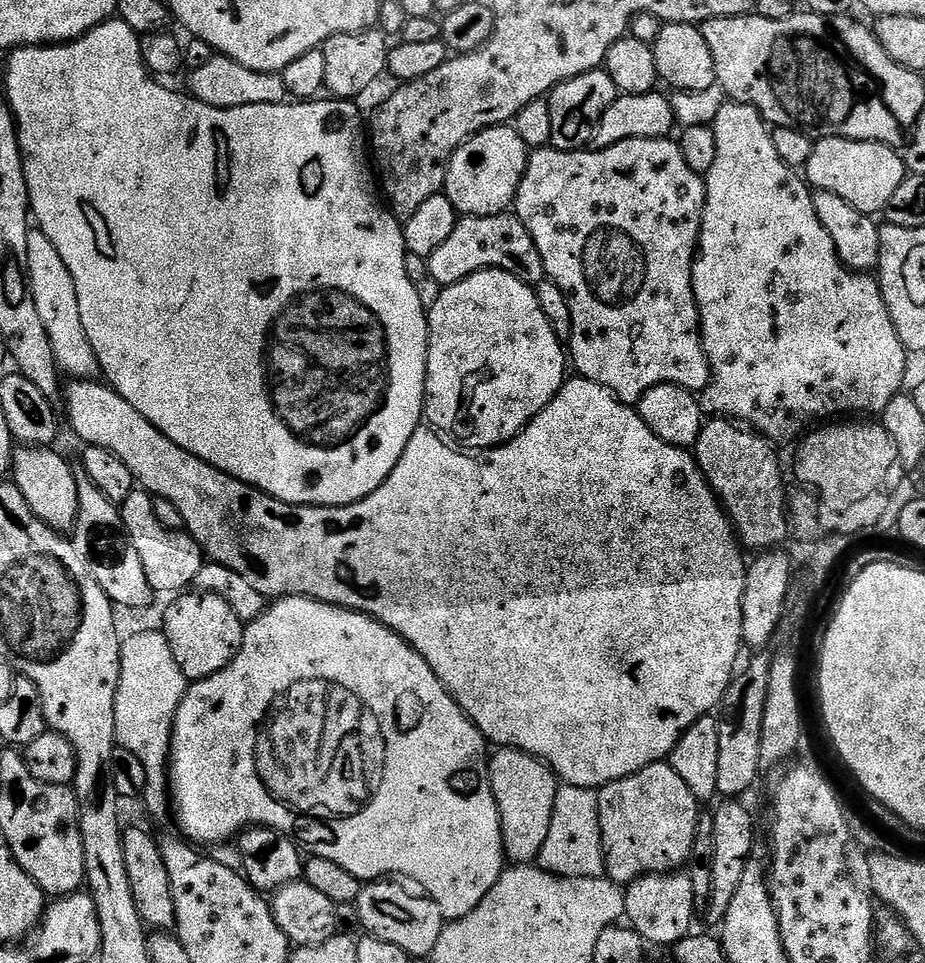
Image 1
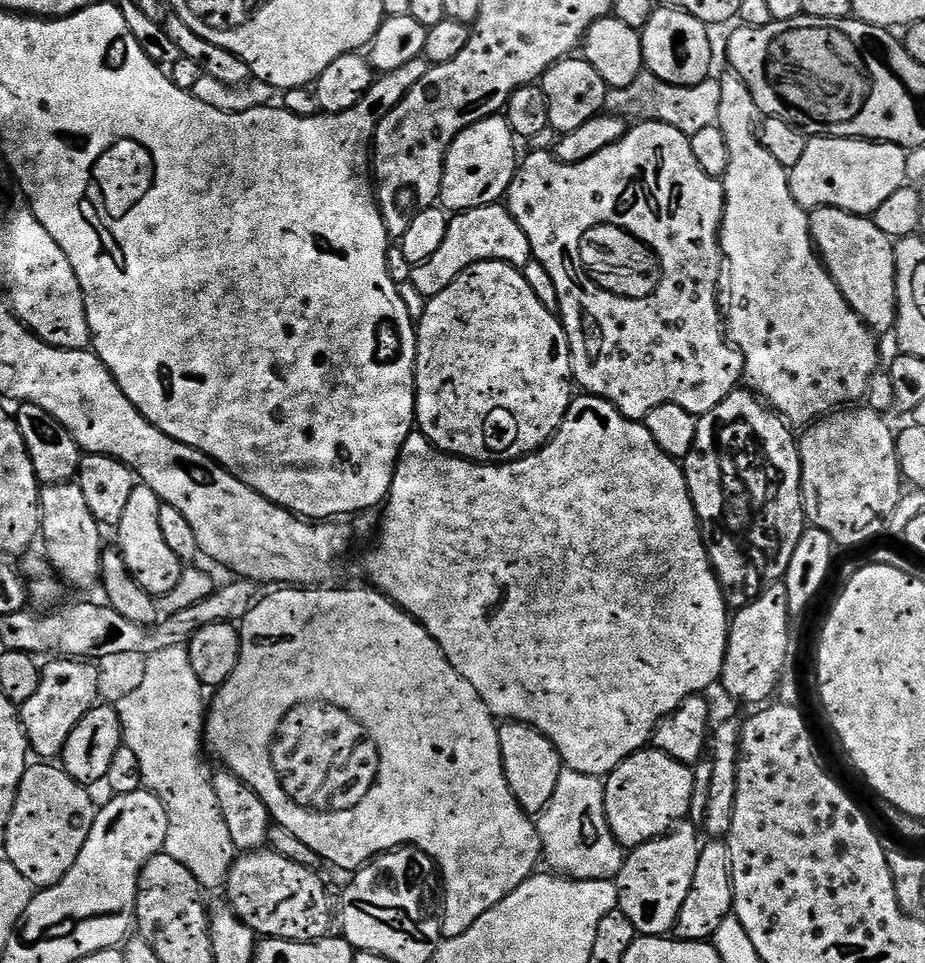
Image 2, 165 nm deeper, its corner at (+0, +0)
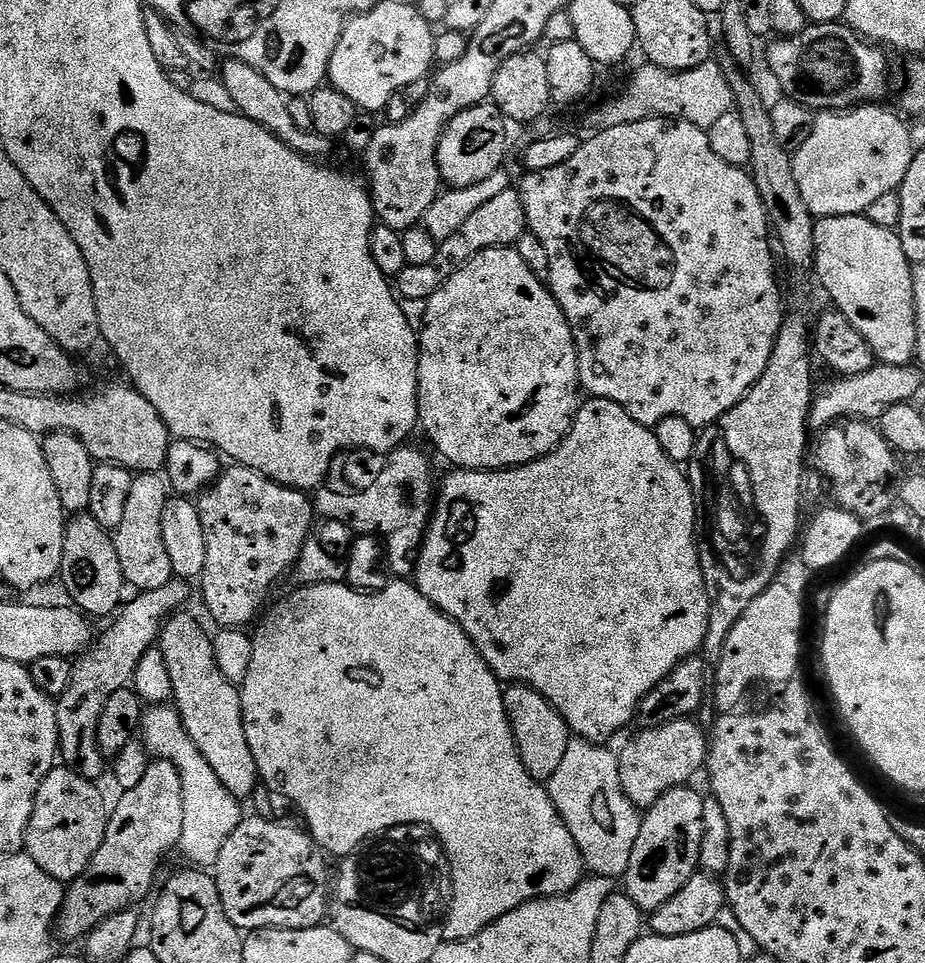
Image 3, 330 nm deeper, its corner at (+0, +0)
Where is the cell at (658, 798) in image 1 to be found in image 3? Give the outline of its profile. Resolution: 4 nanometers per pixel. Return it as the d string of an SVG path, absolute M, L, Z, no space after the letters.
M695 719L675 720L669 724L663 724L658 728L644 728L640 733L625 746L619 749L618 759L620 761L620 778L622 780L622 790L626 798L641 810L647 810L652 804L658 802L660 798L670 790L683 788L696 776L696 771L705 767L708 759L709 737L705 729L701 728Z

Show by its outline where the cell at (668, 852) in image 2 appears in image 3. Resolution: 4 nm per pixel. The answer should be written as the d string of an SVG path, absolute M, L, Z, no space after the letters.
M685 786L670 790L643 813L638 830L638 842L634 842L634 850L630 853L630 866L626 866L622 877L623 891L640 907L641 912L657 912L666 902L670 902L670 898L674 898L674 894L678 894L678 890L686 886L686 882L690 882L692 876L697 875L700 868L704 801L705 797L699 796L692 786Z

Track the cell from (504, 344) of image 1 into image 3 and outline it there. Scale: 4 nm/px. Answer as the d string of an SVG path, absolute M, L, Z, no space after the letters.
M515 247L491 248L485 252L479 252L471 260L460 265L449 276L447 282L427 300L423 308L424 329L421 327L418 332L420 357L418 358L416 397L420 411L418 424L422 432L424 428L429 442L452 463L453 469L469 472L499 472L506 468L519 468L521 464L529 464L535 460L541 460L543 456L549 456L563 442L565 434L572 428L572 420L578 411L576 392L578 393L580 388L580 371L576 357L576 343L572 337L568 319L546 287L545 281L530 274L530 266L526 266L526 262L518 258Z

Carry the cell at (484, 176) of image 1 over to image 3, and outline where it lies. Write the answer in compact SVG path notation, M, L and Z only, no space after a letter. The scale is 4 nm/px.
M491 102L479 104L455 116L442 134L436 155L441 181L454 188L469 188L496 176L504 160L504 151L508 148L508 132L504 127L506 121L500 109Z

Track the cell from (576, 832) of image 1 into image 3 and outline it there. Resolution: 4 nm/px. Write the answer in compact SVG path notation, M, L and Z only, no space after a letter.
M579 738L569 739L566 754L558 765L558 770L554 770L554 774L546 782L546 787L562 822L566 822L566 830L570 830L578 846L585 869L593 876L605 876L611 880L623 877L626 866L630 866L634 842L638 842L642 812L626 798L622 790L617 753L611 752L604 744L591 744L589 740Z

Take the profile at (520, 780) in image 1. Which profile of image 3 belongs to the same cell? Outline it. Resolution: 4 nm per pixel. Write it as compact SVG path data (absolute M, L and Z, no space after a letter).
M514 684L504 688L504 705L508 711L508 721L518 746L518 754L522 758L522 766L530 774L530 778L547 782L558 770L558 765L566 754L566 746L570 739L568 723L554 710L542 694L538 694L526 684Z

